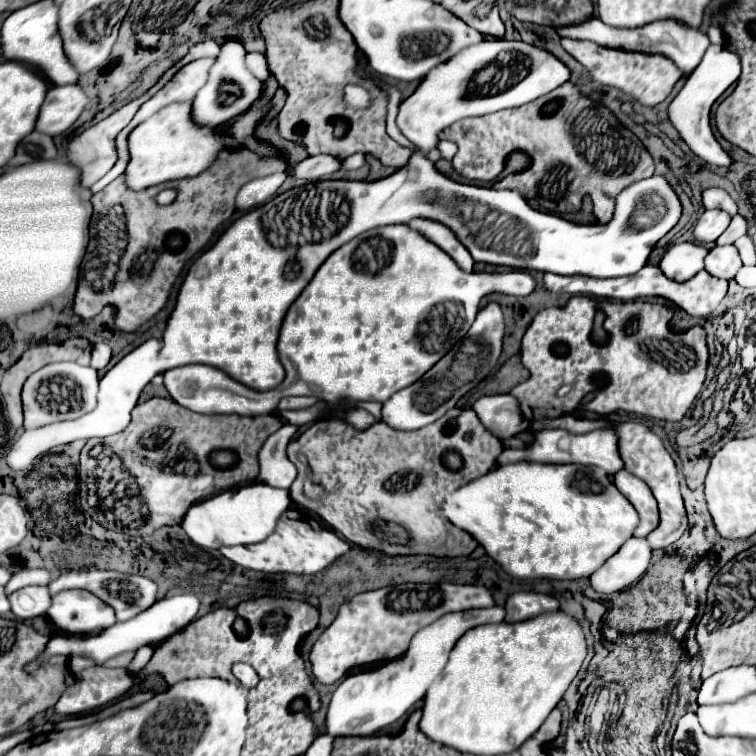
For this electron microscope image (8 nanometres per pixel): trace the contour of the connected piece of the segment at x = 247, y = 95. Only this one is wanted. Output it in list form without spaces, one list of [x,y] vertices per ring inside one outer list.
[[[225,40],[219,48],[215,64],[209,70],[209,82],[197,92],[193,100],[193,118],[203,126],[217,126],[227,122],[249,108],[249,104],[261,94],[261,82],[245,68],[245,50],[237,40]]]

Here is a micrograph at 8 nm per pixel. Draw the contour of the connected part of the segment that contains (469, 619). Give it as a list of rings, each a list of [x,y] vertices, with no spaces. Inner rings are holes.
[[[491,606],[485,610],[465,610],[465,612],[451,612],[435,620],[433,624],[421,628],[407,652],[375,670],[363,670],[357,674],[349,674],[337,686],[331,696],[325,728],[331,736],[371,736],[381,728],[397,722],[405,716],[423,696],[429,684],[441,674],[447,664],[449,652],[455,642],[471,628],[481,624],[503,622],[505,610],[501,606]]]

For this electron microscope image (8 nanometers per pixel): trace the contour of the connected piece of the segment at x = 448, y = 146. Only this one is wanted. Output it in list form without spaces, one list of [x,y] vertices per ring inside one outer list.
[[[441,140],[441,142],[437,144],[437,150],[439,150],[441,158],[447,160],[447,162],[451,162],[451,160],[455,158],[455,154],[457,154],[457,146],[455,146],[453,142],[449,142],[449,140]]]

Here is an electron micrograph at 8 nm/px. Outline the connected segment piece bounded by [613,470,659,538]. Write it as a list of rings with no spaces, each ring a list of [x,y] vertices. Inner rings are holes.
[[[619,470],[613,476],[613,482],[617,486],[617,490],[633,504],[633,508],[639,514],[639,526],[635,528],[635,536],[643,538],[647,536],[651,530],[657,528],[659,524],[659,512],[657,512],[657,502],[649,490],[649,486],[639,480],[637,476],[629,474],[627,470]]]

